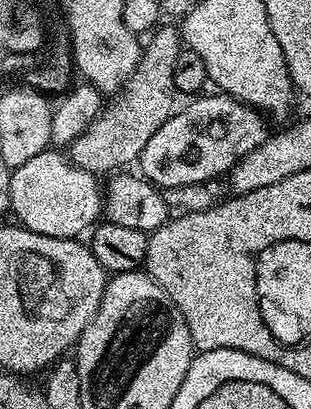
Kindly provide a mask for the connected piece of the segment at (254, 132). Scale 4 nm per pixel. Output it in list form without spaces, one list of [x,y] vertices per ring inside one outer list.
[[[227,95],[204,96],[189,100],[192,102],[181,113],[180,110],[173,112],[166,123],[150,135],[150,143],[146,143],[138,158],[139,172],[145,181],[164,190],[223,178],[231,173],[241,157],[250,155],[254,147],[270,136],[261,110],[243,105]]]

